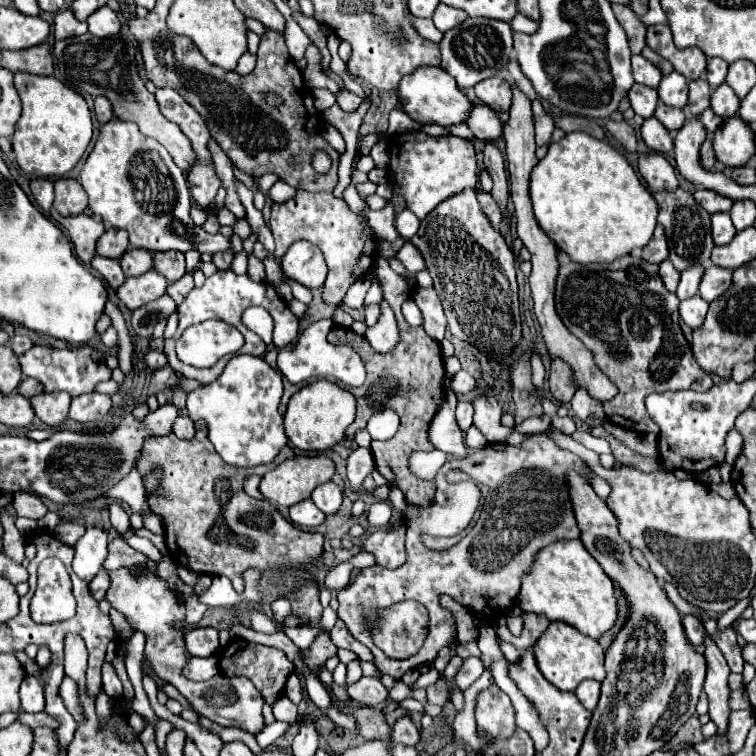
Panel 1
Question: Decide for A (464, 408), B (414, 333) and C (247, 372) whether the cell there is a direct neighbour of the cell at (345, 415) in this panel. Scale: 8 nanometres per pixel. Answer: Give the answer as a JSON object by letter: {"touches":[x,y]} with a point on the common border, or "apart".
{"A":"apart","B":{"touches":[356,412]},"C":{"touches":[284,428]}}

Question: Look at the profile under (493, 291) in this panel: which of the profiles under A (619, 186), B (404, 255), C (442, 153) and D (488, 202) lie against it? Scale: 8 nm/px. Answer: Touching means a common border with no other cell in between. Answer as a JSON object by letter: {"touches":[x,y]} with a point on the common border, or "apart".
{"A":"apart","B":{"touches":[415,248]},"C":{"touches":[448,198]},"D":{"touches":[485,213]}}

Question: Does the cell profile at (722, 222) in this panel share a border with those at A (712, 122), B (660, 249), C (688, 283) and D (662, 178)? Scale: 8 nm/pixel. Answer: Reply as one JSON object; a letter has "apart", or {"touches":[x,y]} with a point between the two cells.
{"A":"apart","B":"apart","C":"apart","D":"apart"}

